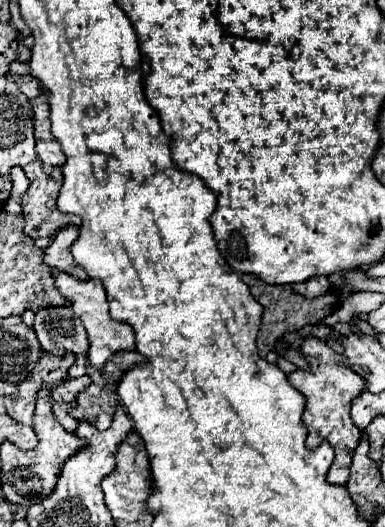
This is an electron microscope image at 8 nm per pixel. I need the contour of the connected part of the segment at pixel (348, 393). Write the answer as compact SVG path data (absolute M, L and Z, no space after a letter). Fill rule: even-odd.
M307 336L301 346L299 346L301 354L305 356L309 368L319 368L319 370L295 370L291 374L287 374L287 380L305 396L307 404L305 404L305 412L303 412L303 424L309 430L307 436L307 446L315 448L315 444L319 444L321 440L327 440L333 450L335 450L335 460L327 472L327 482L331 484L345 484L347 476L349 476L349 466L351 466L351 456L353 450L357 448L361 430L353 424L349 408L351 408L351 400L363 392L365 388L365 380L355 374L349 366L345 366L341 360L343 356L333 352L323 340L315 338L315 336Z

